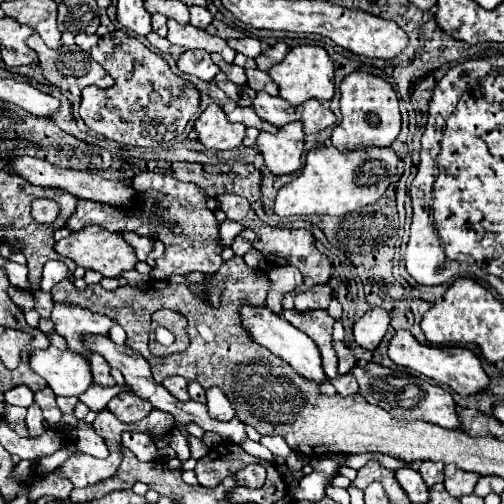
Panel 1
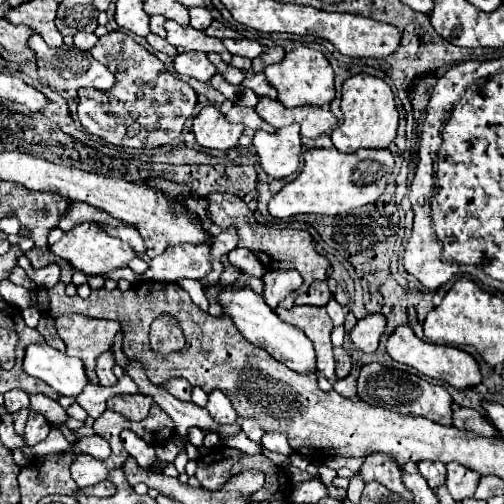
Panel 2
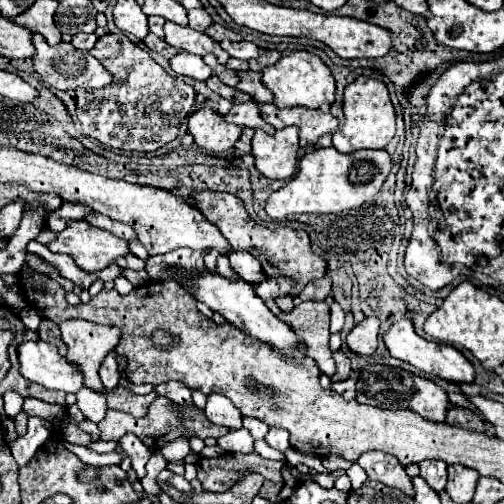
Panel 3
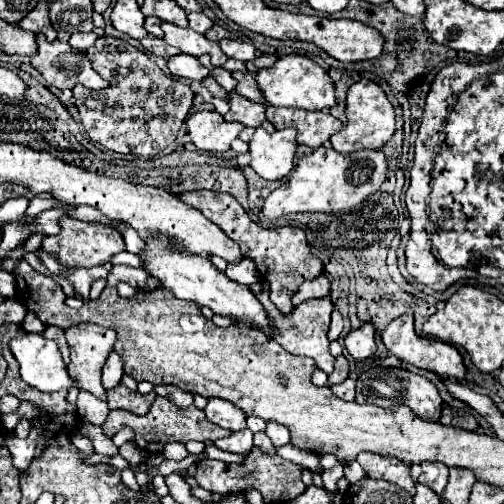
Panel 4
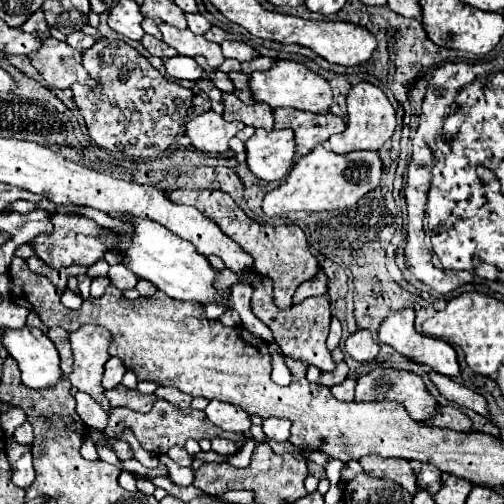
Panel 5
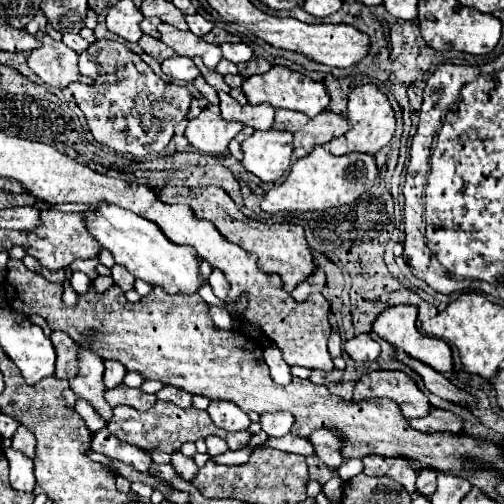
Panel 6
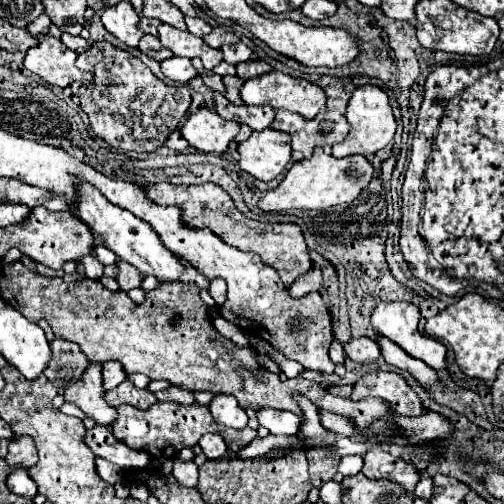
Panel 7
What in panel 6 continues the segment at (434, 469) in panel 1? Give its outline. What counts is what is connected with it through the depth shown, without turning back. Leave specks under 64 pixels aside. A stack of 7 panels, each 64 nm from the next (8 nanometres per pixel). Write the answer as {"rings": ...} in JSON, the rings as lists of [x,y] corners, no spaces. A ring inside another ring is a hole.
{"rings":[[[422,468],[418,472],[418,478],[416,481],[416,490],[424,496],[432,496],[436,492],[437,487],[437,473],[432,468]]]}

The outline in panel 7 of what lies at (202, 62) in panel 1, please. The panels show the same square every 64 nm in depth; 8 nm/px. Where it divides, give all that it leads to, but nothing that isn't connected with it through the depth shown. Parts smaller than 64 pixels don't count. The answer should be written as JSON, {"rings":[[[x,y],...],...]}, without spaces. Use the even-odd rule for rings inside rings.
{"rings":[[[172,56],[164,62],[160,62],[160,66],[162,66],[162,74],[178,84],[188,84],[198,74],[196,68],[192,66],[192,62],[188,58],[180,58],[180,56]]]}

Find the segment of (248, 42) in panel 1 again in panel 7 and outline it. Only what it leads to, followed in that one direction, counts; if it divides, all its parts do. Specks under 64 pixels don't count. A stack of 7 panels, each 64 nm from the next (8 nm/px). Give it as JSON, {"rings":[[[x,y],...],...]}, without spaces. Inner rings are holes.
{"rings":[[[238,42],[238,44],[226,44],[226,46],[222,46],[220,50],[224,52],[224,60],[226,60],[228,64],[246,62],[246,60],[250,60],[250,56],[252,56],[252,50],[250,50],[246,44],[242,44],[242,42]]]}

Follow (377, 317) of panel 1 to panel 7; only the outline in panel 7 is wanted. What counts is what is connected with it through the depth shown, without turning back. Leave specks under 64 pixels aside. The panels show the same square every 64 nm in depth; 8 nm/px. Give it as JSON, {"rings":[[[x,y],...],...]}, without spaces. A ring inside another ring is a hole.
{"rings":[[[354,338],[344,344],[346,356],[354,362],[374,362],[380,358],[380,346],[372,338]]]}

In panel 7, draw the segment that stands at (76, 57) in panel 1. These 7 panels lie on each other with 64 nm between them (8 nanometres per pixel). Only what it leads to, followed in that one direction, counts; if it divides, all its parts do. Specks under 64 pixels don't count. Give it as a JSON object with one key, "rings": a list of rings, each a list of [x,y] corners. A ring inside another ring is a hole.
{"rings":[[[46,34],[40,38],[40,44],[30,48],[24,66],[40,76],[46,84],[66,88],[70,82],[76,80],[78,68],[74,66],[76,52],[66,48],[58,38]]]}

